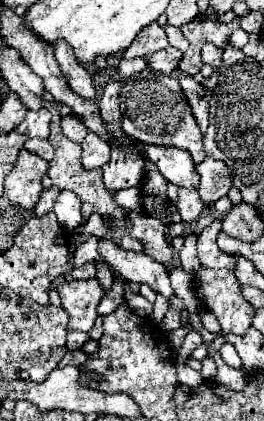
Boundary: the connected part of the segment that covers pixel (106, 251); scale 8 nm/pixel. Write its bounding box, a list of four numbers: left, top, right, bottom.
[98,239,174,299]

